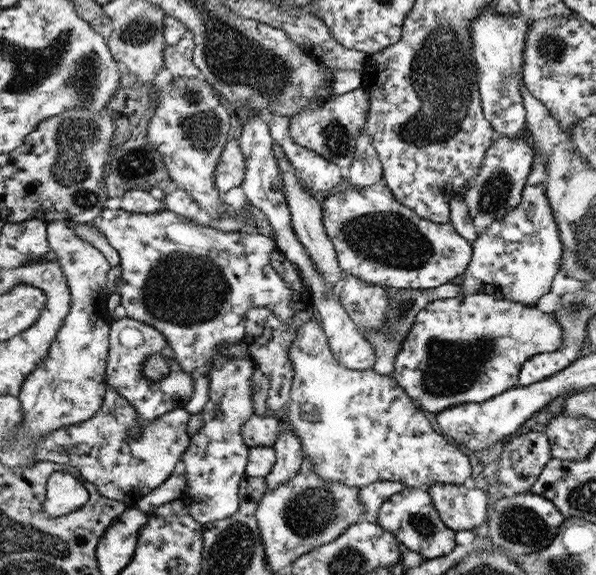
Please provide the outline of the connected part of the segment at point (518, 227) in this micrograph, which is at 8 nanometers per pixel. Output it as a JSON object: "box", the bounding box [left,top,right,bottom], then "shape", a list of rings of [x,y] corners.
{"box":[462,154,563,307],"shape":[[[536,154],[521,205],[487,226],[472,243],[472,260],[462,274],[464,295],[489,294],[534,307],[550,292],[552,280],[561,266],[563,242],[547,195],[547,176],[546,159]]]}

